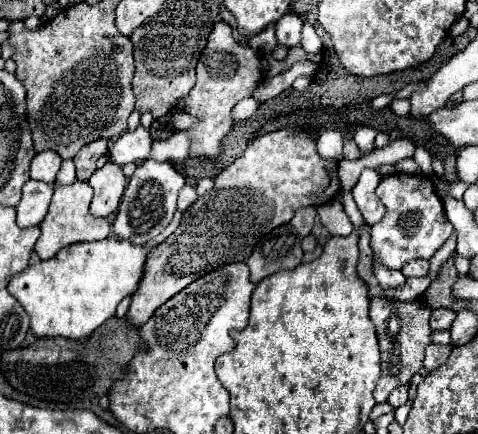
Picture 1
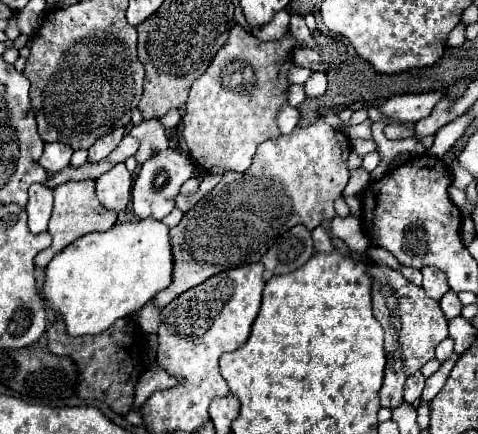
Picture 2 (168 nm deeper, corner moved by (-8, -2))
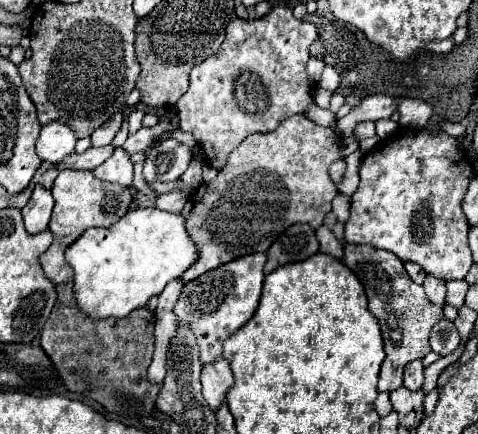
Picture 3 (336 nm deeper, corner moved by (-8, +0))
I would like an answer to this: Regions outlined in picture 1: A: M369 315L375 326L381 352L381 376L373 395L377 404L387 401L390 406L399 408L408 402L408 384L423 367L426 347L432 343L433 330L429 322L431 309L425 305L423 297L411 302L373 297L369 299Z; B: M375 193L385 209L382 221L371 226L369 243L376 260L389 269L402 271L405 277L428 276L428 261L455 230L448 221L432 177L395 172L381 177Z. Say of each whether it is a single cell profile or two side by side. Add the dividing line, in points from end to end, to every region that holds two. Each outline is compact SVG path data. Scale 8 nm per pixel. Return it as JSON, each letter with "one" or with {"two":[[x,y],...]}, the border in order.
{"A":{"two":[[407,384],[398,385],[388,395],[387,401]]},"B":{"two":[[427,261],[420,258],[412,259],[401,268],[402,270]]}}

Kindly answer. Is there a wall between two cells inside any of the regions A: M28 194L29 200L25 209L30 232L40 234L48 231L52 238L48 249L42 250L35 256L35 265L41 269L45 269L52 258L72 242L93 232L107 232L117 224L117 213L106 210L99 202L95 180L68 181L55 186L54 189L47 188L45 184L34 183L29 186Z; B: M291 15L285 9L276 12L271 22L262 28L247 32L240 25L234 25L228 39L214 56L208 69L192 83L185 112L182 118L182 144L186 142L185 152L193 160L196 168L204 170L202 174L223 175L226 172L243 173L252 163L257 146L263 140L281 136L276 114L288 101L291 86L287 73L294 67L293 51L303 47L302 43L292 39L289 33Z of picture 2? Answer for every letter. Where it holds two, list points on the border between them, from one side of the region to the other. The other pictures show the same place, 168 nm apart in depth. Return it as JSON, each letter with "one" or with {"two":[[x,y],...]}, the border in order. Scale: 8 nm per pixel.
{"A":{"two":[[53,189],[53,204],[46,226],[47,230]]},"B":{"two":[[252,32],[262,40],[280,39],[286,33],[289,33]]}}

